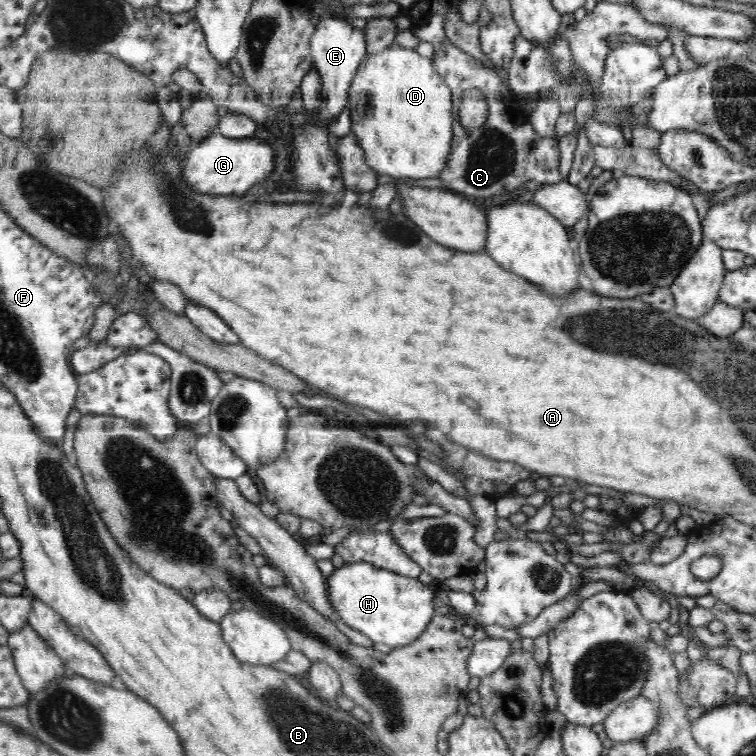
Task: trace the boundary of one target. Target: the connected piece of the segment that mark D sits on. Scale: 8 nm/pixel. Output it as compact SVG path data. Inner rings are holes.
M390 45L389 48L382 49L381 52L367 54L361 61L360 67L357 68L356 74L353 76L352 84L348 91L348 102L346 104L350 117L352 117L352 135L356 137L357 143L364 151L366 162L376 171L383 175L398 179L400 177L424 179L437 178L441 173L441 169L445 167L448 160L449 149L451 148L451 140L453 137L453 119L451 114L451 90L446 86L444 80L436 72L434 58L426 58L420 56L416 49L403 48L402 45Z

